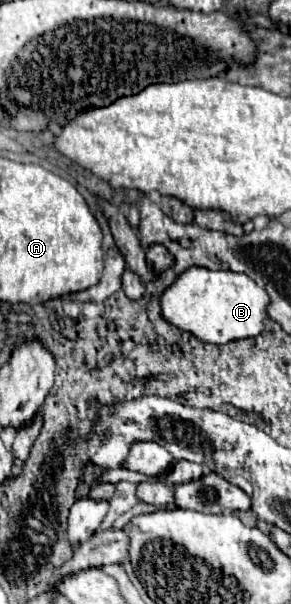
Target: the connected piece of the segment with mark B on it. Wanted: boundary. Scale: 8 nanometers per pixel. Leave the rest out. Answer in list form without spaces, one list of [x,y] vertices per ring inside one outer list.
[[[191,268],[185,270],[161,296],[161,314],[173,326],[195,334],[203,342],[227,344],[231,340],[255,338],[265,330],[269,294],[247,274],[231,270]]]

